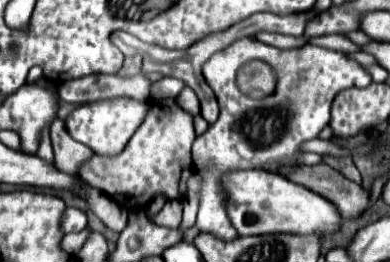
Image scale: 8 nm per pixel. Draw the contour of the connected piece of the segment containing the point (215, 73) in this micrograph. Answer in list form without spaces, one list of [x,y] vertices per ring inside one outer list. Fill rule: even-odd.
[[[251,37],[238,39],[215,53],[202,67],[202,73],[216,93],[220,113],[216,122],[204,134],[197,136],[192,146],[194,167],[202,171],[196,227],[198,231],[212,233],[222,241],[232,241],[238,237],[238,231],[226,213],[228,199],[222,187],[222,177],[238,169],[264,169],[280,173],[282,169],[300,167],[296,163],[296,157],[302,155],[300,145],[316,139],[330,123],[330,107],[334,97],[350,87],[368,87],[372,77],[358,61],[350,59],[342,51],[316,45],[276,49]],[[252,59],[266,61],[278,77],[276,91],[264,99],[252,99],[240,93],[236,85],[238,65]]]

